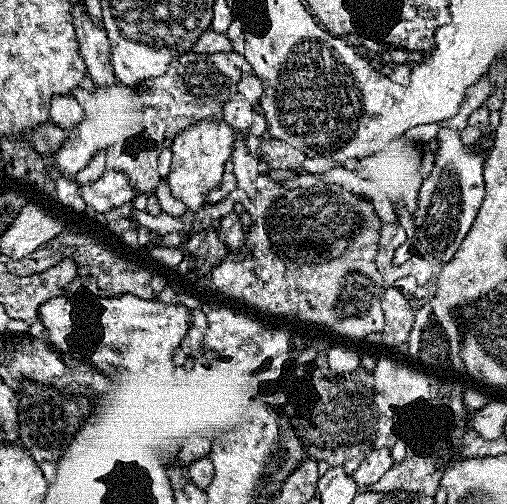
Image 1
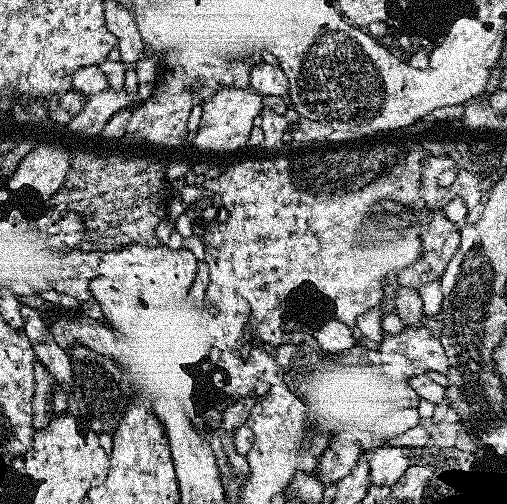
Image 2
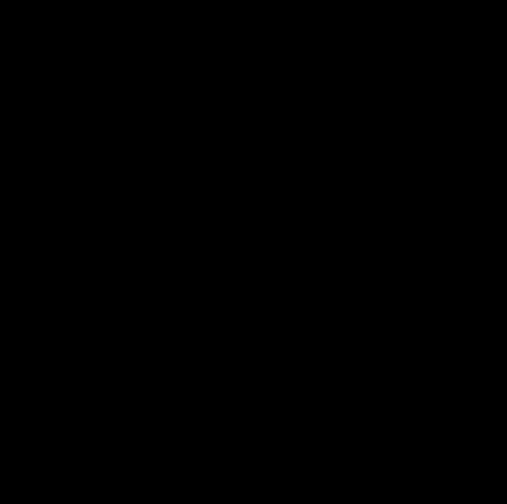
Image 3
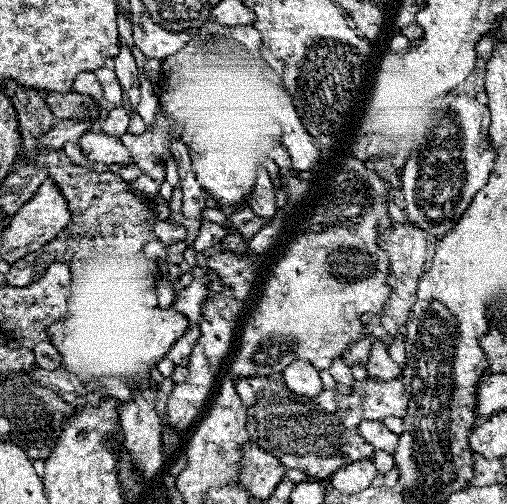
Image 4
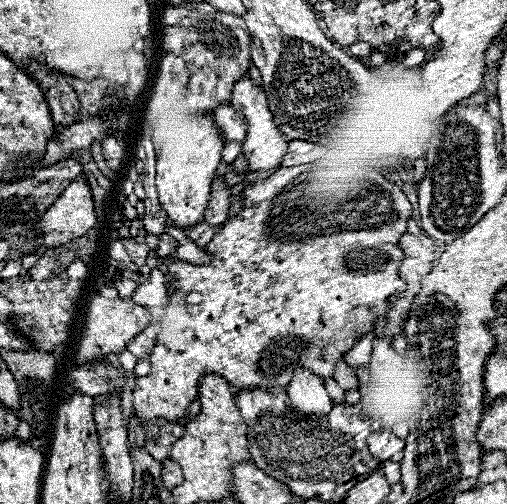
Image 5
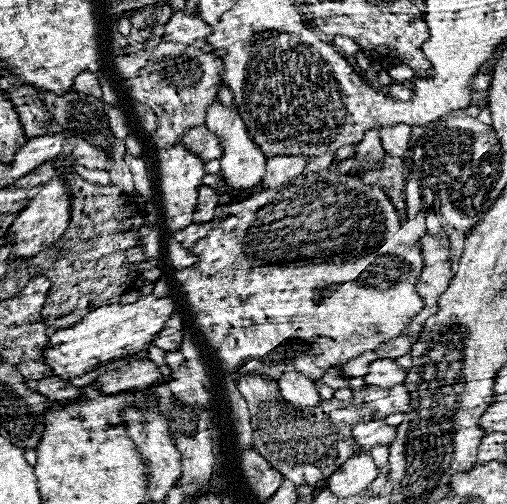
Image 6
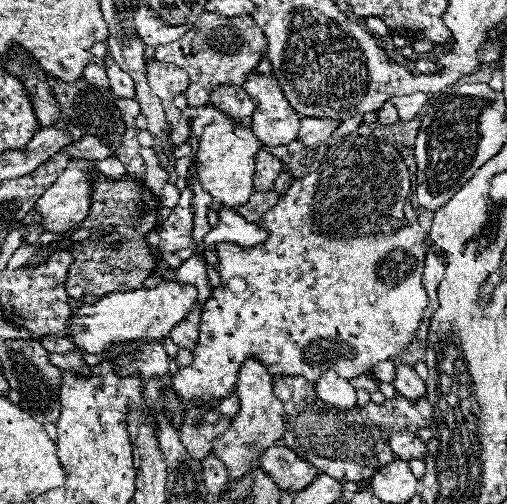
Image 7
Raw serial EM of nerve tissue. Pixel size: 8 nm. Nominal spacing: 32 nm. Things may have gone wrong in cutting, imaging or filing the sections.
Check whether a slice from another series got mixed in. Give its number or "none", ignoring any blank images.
none

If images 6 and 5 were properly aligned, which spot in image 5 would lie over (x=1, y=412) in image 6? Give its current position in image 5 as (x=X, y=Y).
(x=34, y=414)

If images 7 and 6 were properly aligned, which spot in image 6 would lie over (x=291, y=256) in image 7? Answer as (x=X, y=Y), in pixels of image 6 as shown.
(x=222, y=275)

